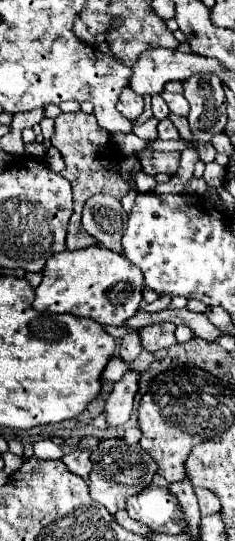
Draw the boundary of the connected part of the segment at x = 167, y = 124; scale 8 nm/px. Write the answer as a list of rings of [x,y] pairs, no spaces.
[[[165,118],[165,120],[161,120],[159,126],[157,126],[157,136],[159,136],[161,140],[177,140],[177,138],[179,138],[179,132],[177,132],[177,128],[173,126],[173,122],[171,122],[169,118]]]

